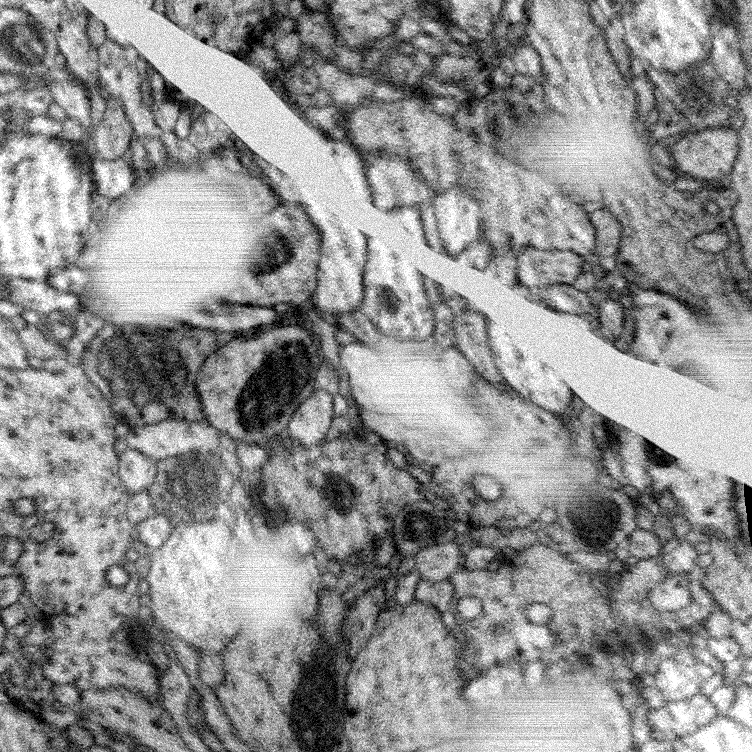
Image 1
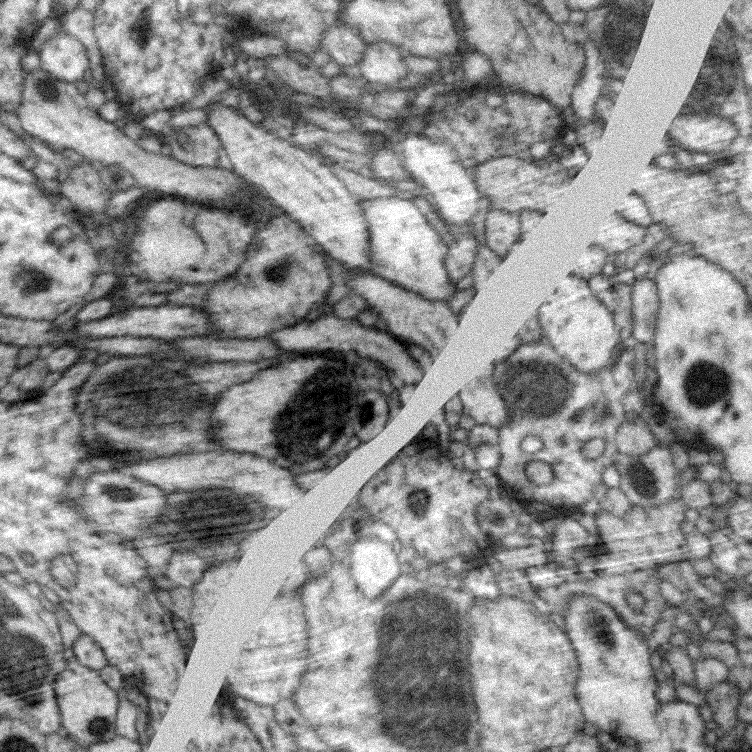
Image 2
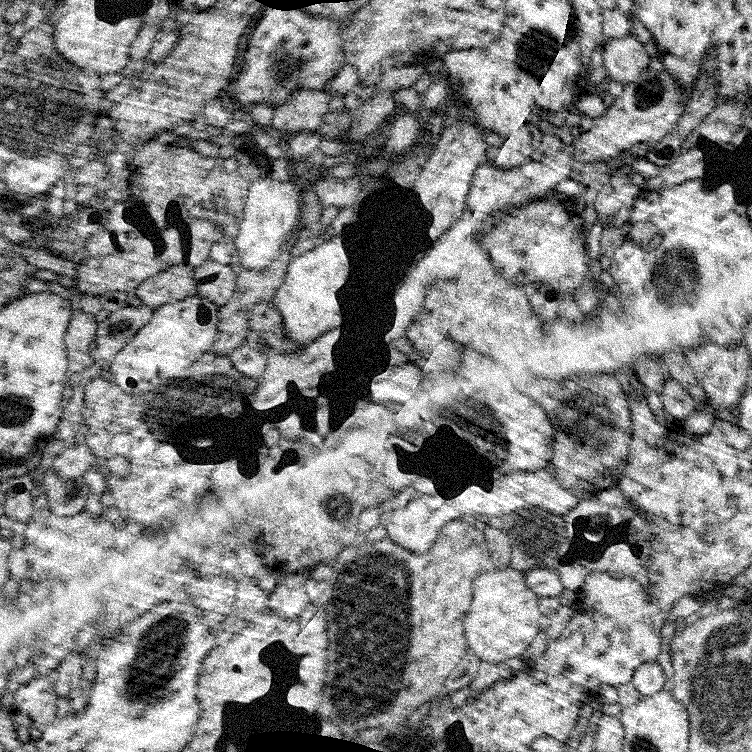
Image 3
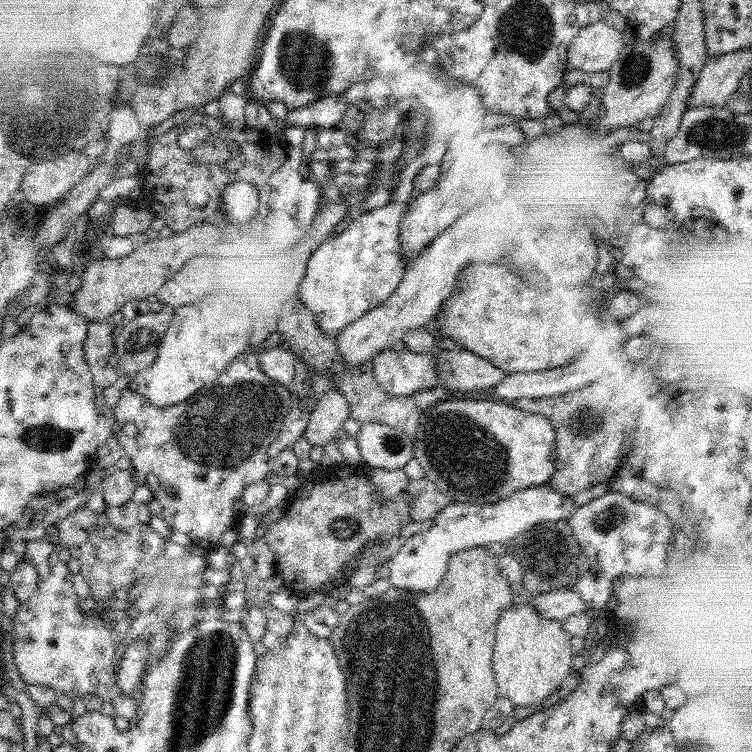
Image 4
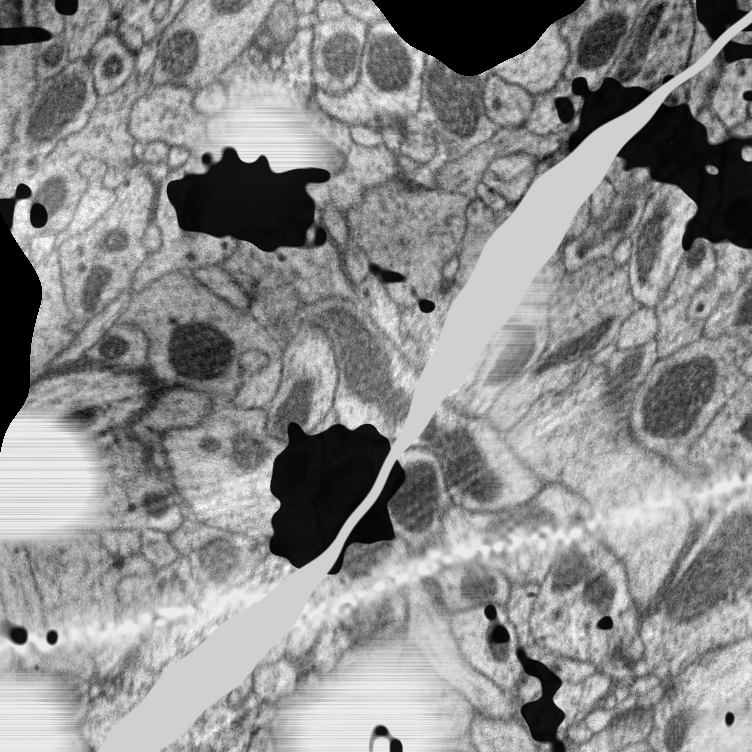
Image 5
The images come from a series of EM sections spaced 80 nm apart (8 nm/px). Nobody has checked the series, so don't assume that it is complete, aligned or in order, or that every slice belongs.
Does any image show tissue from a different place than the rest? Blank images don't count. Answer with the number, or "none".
5

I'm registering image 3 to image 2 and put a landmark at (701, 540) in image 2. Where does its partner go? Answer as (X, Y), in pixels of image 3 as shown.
(16, 556)

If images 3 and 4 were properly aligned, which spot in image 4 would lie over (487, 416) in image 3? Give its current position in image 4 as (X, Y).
(483, 439)

